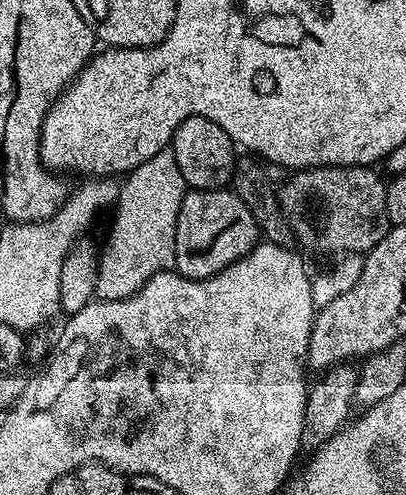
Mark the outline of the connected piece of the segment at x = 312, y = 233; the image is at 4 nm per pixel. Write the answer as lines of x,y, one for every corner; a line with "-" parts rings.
323,166
289,173
278,197
301,251
364,254
382,241
390,229
383,214
386,182
374,171
367,166

